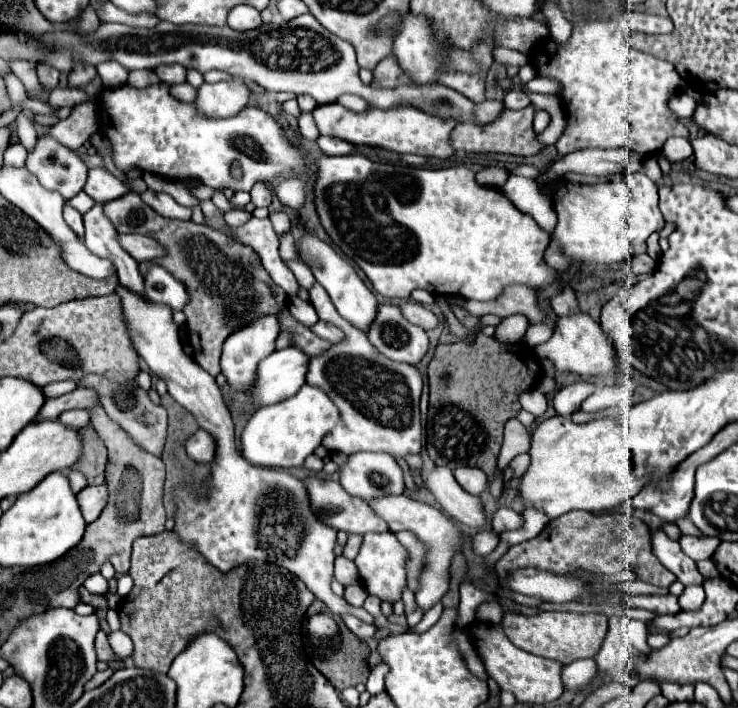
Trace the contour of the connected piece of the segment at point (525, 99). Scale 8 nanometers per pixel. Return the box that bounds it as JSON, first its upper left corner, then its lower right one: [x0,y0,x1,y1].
[504,91,530,109]

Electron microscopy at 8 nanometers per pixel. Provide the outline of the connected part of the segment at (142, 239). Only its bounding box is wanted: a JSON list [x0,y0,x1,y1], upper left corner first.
[120,235,166,261]

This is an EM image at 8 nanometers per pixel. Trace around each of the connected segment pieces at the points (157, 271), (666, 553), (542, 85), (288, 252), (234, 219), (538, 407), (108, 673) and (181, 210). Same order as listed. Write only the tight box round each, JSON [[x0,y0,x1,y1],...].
[[144,265,190,311],[652,529,704,587],[524,77,558,95],[280,233,298,259],[224,209,250,227],[520,387,546,417],[86,669,112,691],[140,191,192,221]]

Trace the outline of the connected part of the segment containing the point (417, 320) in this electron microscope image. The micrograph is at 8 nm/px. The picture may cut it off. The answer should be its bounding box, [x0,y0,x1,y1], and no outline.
[398,301,438,329]

